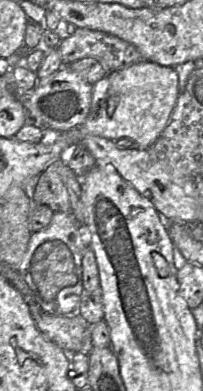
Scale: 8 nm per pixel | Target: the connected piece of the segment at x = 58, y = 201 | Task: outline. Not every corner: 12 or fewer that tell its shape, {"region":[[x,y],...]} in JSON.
{"region":[[65,159],[51,163],[38,177],[34,204],[71,212],[58,173]]}

